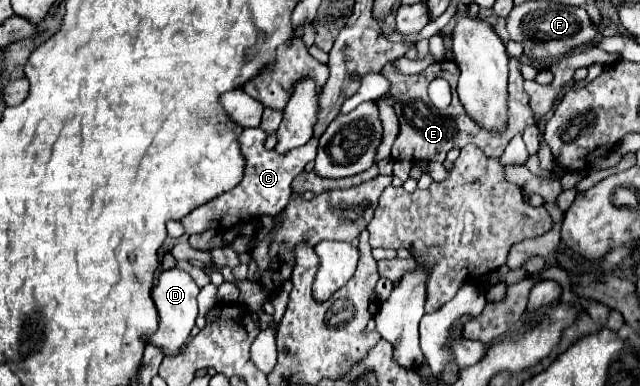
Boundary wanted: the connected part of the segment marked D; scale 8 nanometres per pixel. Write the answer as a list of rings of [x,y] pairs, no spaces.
[[[177,267],[163,271],[159,275],[157,283],[151,289],[151,297],[159,311],[159,327],[151,337],[147,337],[149,345],[159,347],[167,357],[175,357],[181,351],[197,319],[197,293],[199,293],[199,287],[195,285],[195,281]]]

